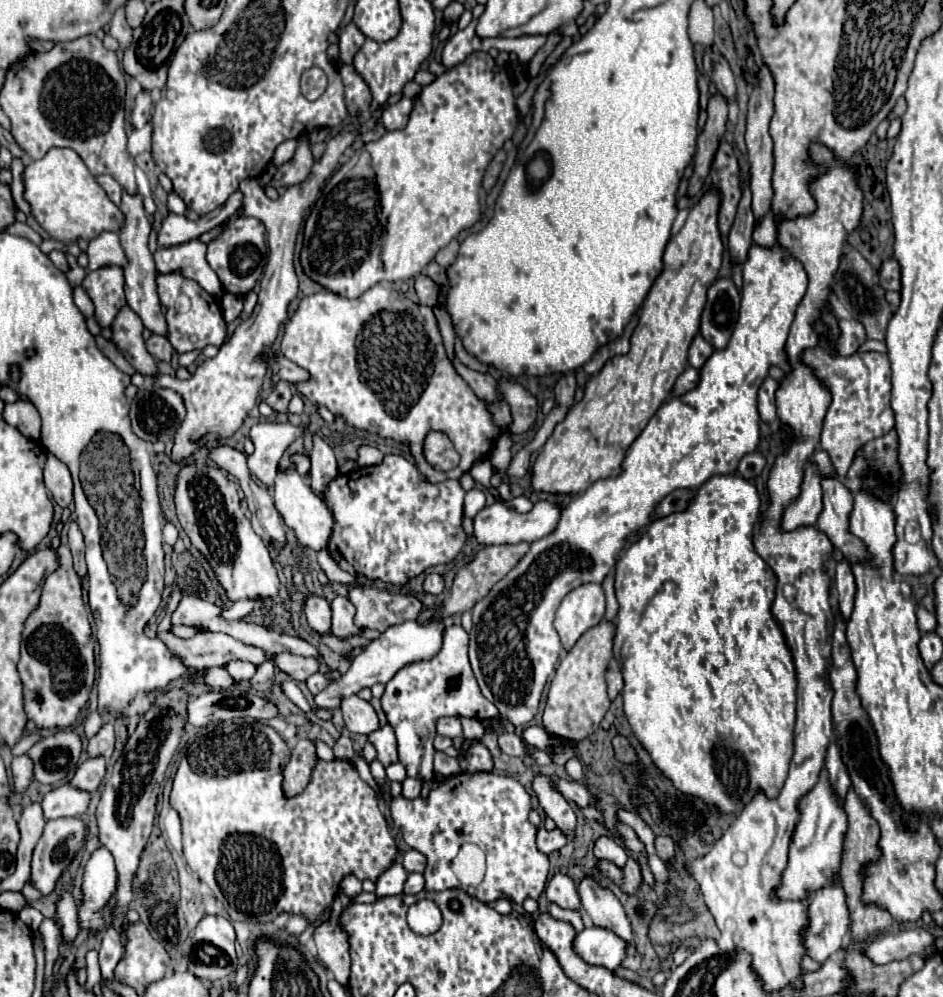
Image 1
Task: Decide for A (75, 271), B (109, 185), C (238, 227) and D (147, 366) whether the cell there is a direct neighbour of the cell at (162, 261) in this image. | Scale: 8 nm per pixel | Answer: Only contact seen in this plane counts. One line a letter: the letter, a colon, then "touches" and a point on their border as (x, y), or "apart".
A: apart
B: apart
C: touches (213, 269)
D: apart

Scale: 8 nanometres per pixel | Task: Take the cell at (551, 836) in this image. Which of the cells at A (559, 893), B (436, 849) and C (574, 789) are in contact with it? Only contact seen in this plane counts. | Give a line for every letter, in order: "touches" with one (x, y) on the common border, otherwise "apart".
A: apart
B: touches (537, 846)
C: apart

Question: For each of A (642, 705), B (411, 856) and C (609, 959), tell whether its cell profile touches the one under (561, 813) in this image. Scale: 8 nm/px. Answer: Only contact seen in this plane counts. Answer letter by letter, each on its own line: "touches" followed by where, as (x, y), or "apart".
A: apart
B: apart
C: apart

